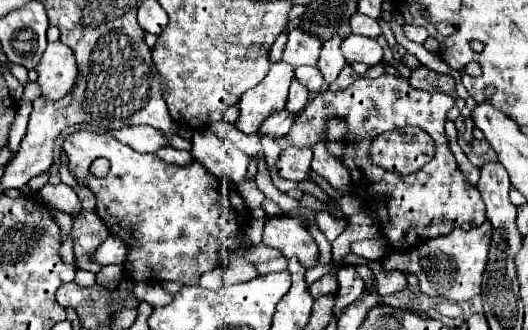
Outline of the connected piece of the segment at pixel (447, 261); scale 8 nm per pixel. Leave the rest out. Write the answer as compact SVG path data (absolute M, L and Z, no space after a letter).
M482 223L474 231L452 231L450 235L442 235L438 239L430 239L414 251L390 251L382 259L382 269L386 271L402 271L412 273L420 281L420 291L430 297L446 297L454 303L462 303L480 293L482 273L488 259L490 243L490 223Z

